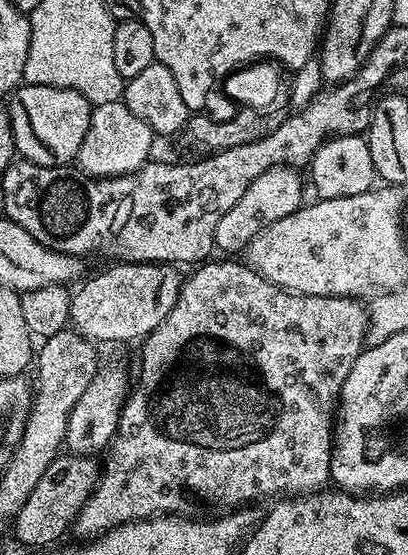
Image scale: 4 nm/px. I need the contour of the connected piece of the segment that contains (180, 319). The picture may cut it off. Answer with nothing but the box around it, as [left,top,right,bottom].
[71,259,369,539]

